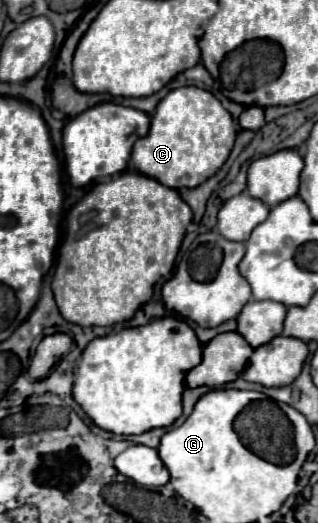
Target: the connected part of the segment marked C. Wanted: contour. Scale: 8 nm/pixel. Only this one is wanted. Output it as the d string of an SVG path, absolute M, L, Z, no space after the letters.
M172 89L150 115L150 131L134 143L134 169L166 187L196 187L212 177L228 159L238 127L222 103L206 89Z

